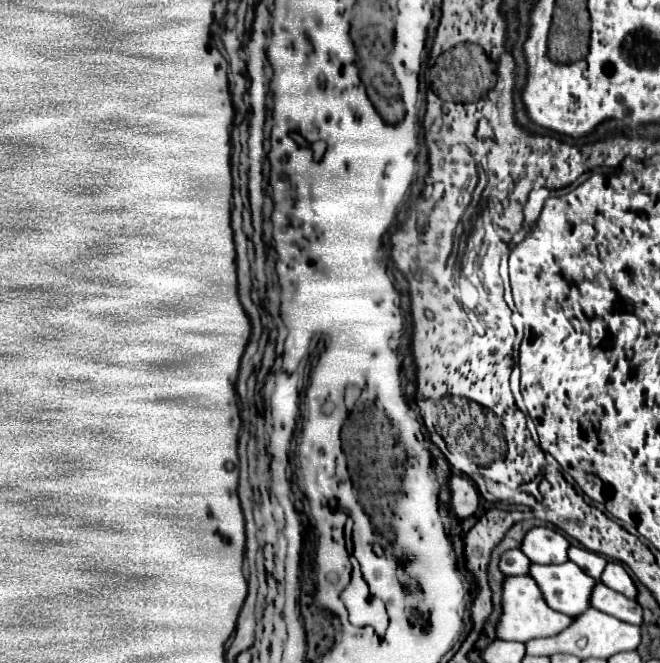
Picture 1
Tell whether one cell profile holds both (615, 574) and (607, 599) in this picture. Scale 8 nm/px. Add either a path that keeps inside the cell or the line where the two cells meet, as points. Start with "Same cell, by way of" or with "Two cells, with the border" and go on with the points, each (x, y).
Two cells, with the border (600, 581), (608, 586), (608, 588), (620, 592), (626, 598), (636, 599)

